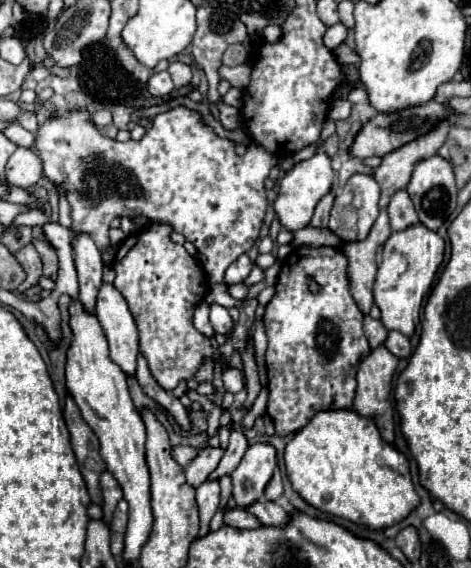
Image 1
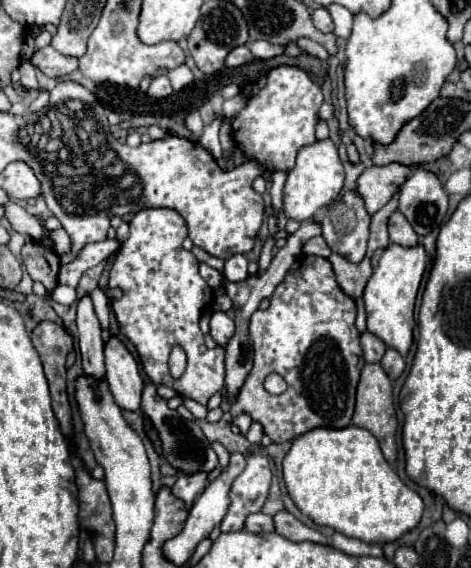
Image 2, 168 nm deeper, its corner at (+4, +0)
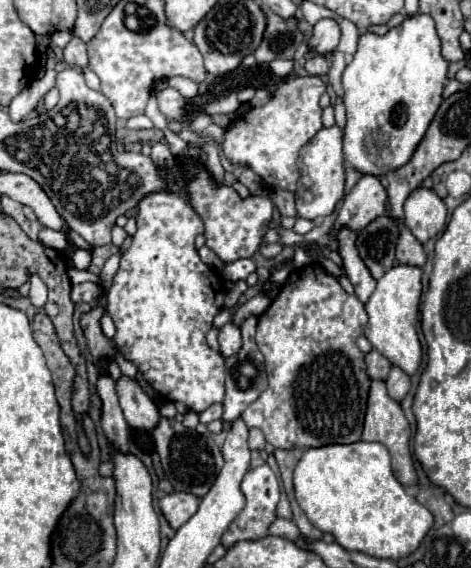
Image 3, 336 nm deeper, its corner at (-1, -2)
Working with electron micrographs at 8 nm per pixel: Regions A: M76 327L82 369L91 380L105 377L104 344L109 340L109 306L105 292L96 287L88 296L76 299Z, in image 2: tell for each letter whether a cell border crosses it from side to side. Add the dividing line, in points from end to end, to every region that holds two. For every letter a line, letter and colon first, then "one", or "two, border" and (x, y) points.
A: two, border (89, 295), (92, 309), (100, 324), (100, 337), (104, 343)

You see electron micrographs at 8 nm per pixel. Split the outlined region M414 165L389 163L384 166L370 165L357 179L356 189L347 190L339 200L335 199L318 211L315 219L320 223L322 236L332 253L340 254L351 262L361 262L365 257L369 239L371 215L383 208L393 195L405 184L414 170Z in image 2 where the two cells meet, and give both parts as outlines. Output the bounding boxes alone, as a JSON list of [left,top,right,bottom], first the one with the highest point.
[[356,163,414,215],[315,190,371,262]]

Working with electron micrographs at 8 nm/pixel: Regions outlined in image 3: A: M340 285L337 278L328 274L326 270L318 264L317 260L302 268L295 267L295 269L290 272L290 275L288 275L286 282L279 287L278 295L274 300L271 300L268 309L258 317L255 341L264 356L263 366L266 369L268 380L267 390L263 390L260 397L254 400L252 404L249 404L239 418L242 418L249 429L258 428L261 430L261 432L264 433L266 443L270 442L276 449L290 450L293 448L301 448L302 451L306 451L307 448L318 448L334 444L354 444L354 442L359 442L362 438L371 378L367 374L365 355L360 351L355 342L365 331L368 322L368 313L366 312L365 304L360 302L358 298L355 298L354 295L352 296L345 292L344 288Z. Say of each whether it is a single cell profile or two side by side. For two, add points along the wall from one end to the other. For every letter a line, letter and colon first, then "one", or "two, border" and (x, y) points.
A: one

